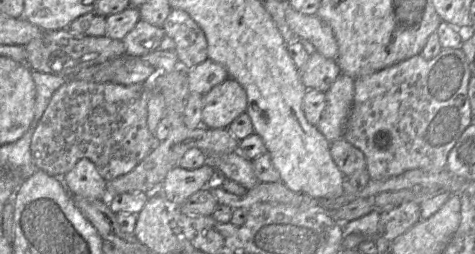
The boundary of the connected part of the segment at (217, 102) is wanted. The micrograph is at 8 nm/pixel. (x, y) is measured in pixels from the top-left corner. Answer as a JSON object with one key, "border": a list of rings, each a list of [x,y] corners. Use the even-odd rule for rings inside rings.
{"border":[[[228,77],[204,94],[201,125],[211,129],[228,128],[246,109],[247,94],[244,88]]]}

